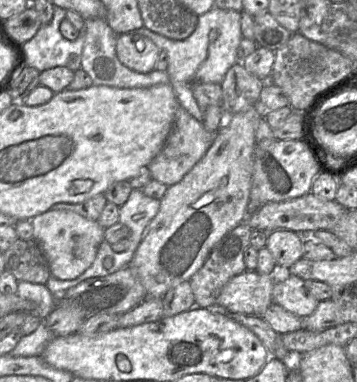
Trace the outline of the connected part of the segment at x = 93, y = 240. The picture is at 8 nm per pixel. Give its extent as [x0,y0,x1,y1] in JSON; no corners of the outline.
[31,209,104,280]

